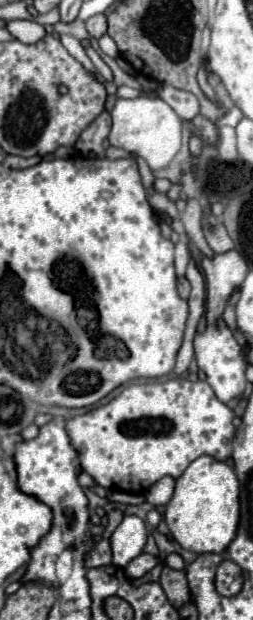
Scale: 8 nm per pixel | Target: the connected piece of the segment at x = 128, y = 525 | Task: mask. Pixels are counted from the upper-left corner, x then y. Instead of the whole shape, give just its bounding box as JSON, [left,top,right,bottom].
[111,515,147,567]

